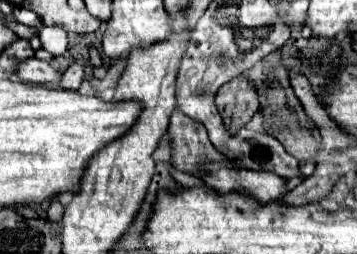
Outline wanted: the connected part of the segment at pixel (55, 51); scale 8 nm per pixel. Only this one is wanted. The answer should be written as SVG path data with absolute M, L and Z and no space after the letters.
M41 26L39 28L39 38L41 44L47 52L51 52L53 56L61 56L67 52L67 32L63 28L47 28Z

